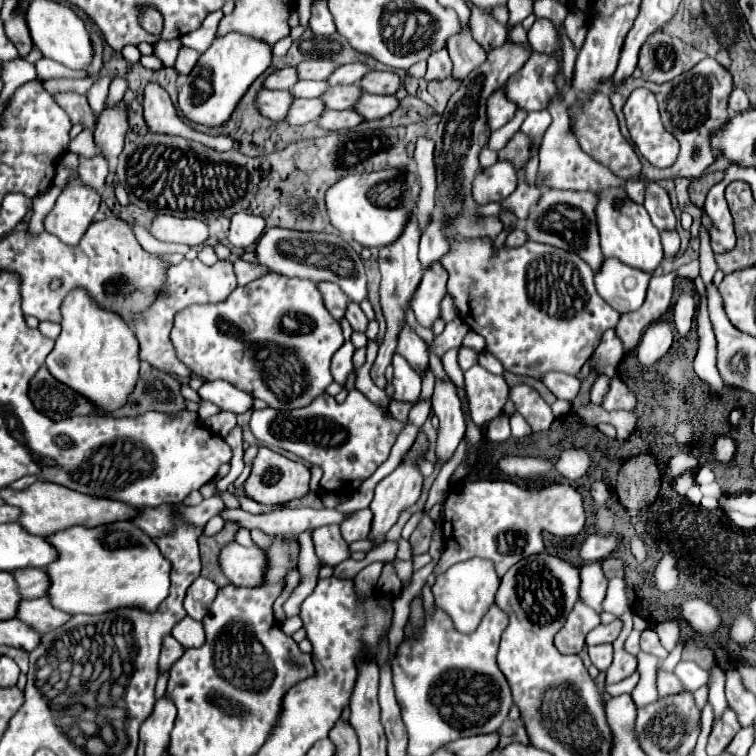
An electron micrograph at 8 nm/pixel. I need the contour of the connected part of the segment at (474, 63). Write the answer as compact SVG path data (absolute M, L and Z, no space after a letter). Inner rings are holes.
M464 28L464 32L456 36L456 40L448 40L448 52L454 62L454 70L452 70L454 80L466 78L486 60L484 48L472 38L468 28Z

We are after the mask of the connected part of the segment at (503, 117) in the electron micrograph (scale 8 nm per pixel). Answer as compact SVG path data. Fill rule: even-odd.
M494 92L488 98L488 106L486 106L486 116L488 116L488 128L490 132L502 128L506 122L510 122L514 118L516 108L512 108L512 104L508 104L508 100L504 100L504 96L500 96L500 92Z

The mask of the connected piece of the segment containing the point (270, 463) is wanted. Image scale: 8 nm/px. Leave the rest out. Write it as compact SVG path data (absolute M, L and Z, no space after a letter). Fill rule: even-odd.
M262 446L254 458L252 472L250 472L244 488L246 488L248 498L252 498L260 504L280 504L280 502L290 502L294 498L306 496L310 492L308 482L310 482L310 470L306 464L288 460L286 456L276 454L270 448Z

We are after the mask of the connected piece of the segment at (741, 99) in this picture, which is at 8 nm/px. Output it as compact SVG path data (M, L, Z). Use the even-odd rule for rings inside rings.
M734 88L730 94L730 102L728 102L728 110L730 112L744 112L750 108L750 100L746 96L746 92L742 88Z

